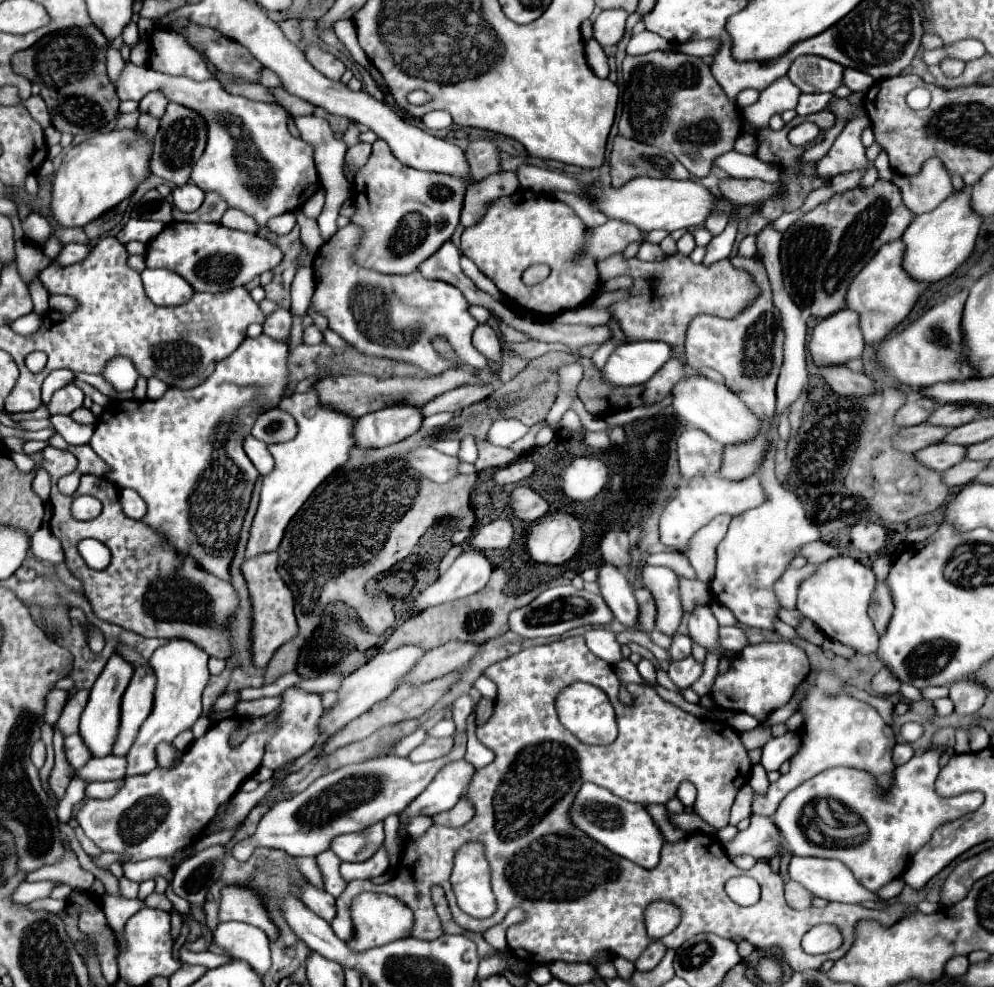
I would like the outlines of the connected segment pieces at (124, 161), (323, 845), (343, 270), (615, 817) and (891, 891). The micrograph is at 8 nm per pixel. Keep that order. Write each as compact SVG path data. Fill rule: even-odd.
M113 129L95 135L67 151L53 183L53 217L65 227L83 227L101 217L105 211L131 197L149 177L149 157L153 141L137 129Z
M463 733L455 739L449 755L435 761L411 763L409 759L401 759L397 755L385 755L335 769L333 773L327 773L313 781L305 791L297 793L295 797L281 799L279 803L271 805L259 821L253 839L249 837L237 843L231 853L235 859L247 861L253 853L253 847L269 847L281 849L293 857L307 857L309 853L311 857L315 857L321 851L327 851L335 837L367 829L369 825L383 821L387 815L401 813L401 809L405 809L413 801L413 797L423 793L423 789L433 781L443 765L457 761L465 755L465 743L467 735Z
M351 223L325 241L313 261L313 305L329 319L329 327L333 327L335 333L361 353L413 363L433 375L459 365L479 371L487 367L489 361L471 345L477 319L471 317L469 303L457 287L445 281L426 279L419 271L405 275L383 274L359 267L351 259L359 243L361 227ZM435 337L447 339L461 363L451 363L441 357L433 349Z
M585 783L571 807L571 819L581 831L585 831L589 837L593 837L609 851L621 857L647 869L653 869L659 863L659 855L665 839L643 805L623 801L599 785Z
M897 878L891 881L886 886L882 887L879 891L877 891L877 895L883 900L888 901L901 893L903 887L905 886L905 882L902 878Z

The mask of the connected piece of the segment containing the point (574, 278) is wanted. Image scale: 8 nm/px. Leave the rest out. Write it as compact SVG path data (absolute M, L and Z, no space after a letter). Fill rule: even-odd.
M519 189L509 197L491 203L487 215L461 235L461 253L467 255L497 289L519 307L537 315L555 315L583 305L599 281L597 265L583 253L585 223L561 201L539 195L531 189ZM537 263L547 263L551 275L537 285L525 285L521 273Z

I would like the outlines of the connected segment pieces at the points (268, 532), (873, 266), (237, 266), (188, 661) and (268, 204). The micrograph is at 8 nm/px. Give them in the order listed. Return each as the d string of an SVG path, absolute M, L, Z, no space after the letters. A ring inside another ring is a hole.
M311 389L307 393L293 393L279 403L279 409L291 413L299 425L299 433L293 441L269 445L269 451L275 459L275 469L263 477L261 487L261 501L259 511L253 519L251 537L247 543L247 559L255 557L257 553L277 551L285 527L293 519L293 515L301 509L301 505L309 499L309 495L347 459L351 449L355 447L353 439L353 425L355 417L345 413L337 413L329 409L329 405L321 405L317 391Z
M901 239L885 243L877 251L877 255L863 267L863 271L853 279L849 287L847 307L861 315L861 329L867 345L883 341L891 333L891 329L897 327L911 313L911 309L925 291L925 283L913 281L913 277L905 273L903 253L905 253L905 243Z
M169 223L153 241L147 243L145 263L149 269L165 267L181 275L195 291L221 293L237 285L247 285L283 259L281 249L265 239L243 231L233 231L217 223Z
M171 639L163 647L159 647L153 657L149 659L149 665L153 667L157 675L157 689L155 689L155 705L149 715L149 719L143 723L133 749L127 753L127 775L141 775L149 773L157 767L155 761L155 747L161 741L173 741L179 733L193 727L193 723L201 717L203 705L201 705L201 693L207 685L209 671L207 671L209 655L191 641L185 639Z
M125 63L125 71L117 87L121 101L141 101L153 89L163 89L171 101L199 111L207 121L207 149L195 163L191 181L203 191L221 193L229 207L245 211L263 229L271 217L303 207L303 203L319 189L313 149L309 143L289 133L287 111L281 105L257 103L239 95L231 95L217 79L197 83L187 77L171 77L149 67Z

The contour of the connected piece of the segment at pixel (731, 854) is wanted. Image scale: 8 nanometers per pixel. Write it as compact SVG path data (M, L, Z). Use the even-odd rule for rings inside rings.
M751 815L751 825L725 843L725 853L729 859L735 859L735 855L753 855L755 859L771 859L773 855L783 853L781 833L777 831L777 827L769 817Z

